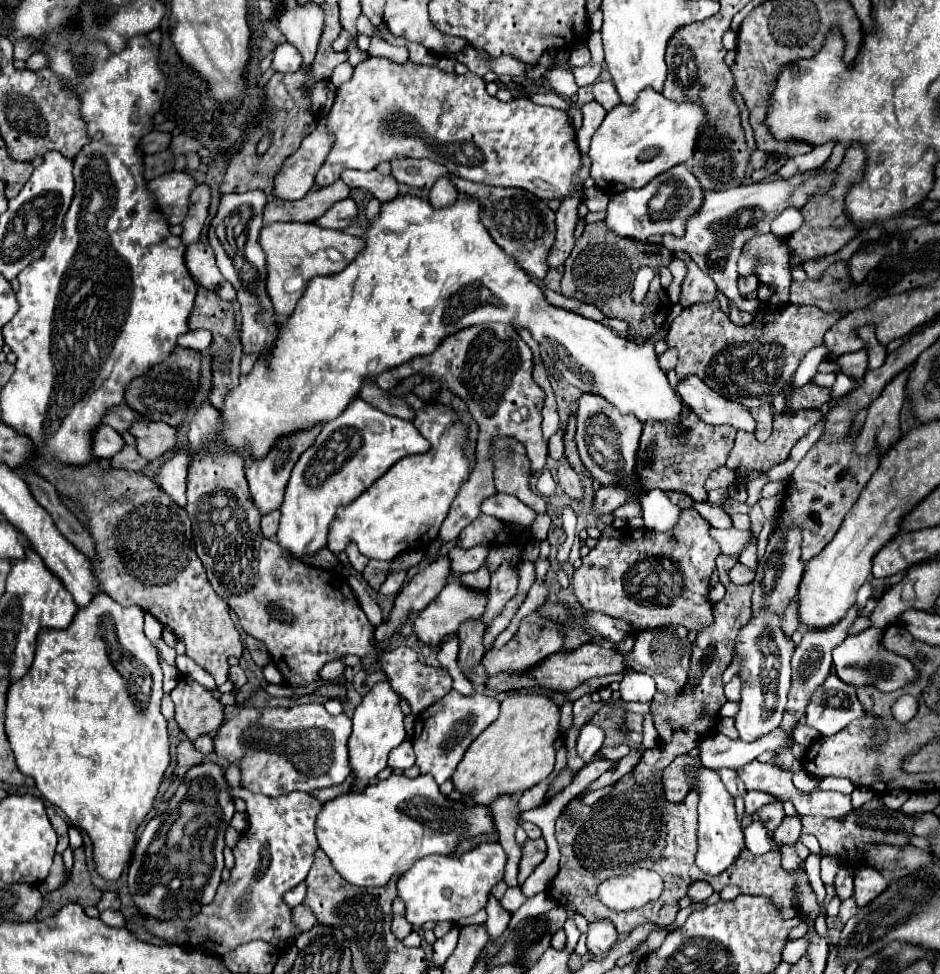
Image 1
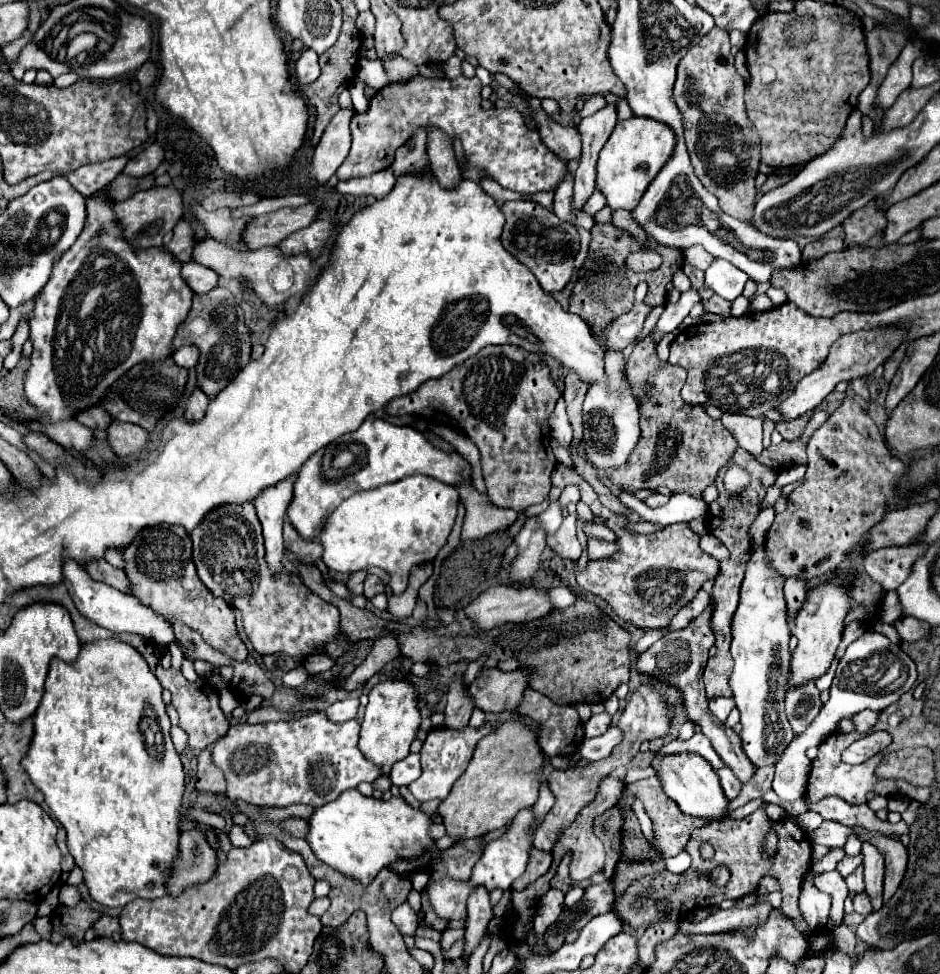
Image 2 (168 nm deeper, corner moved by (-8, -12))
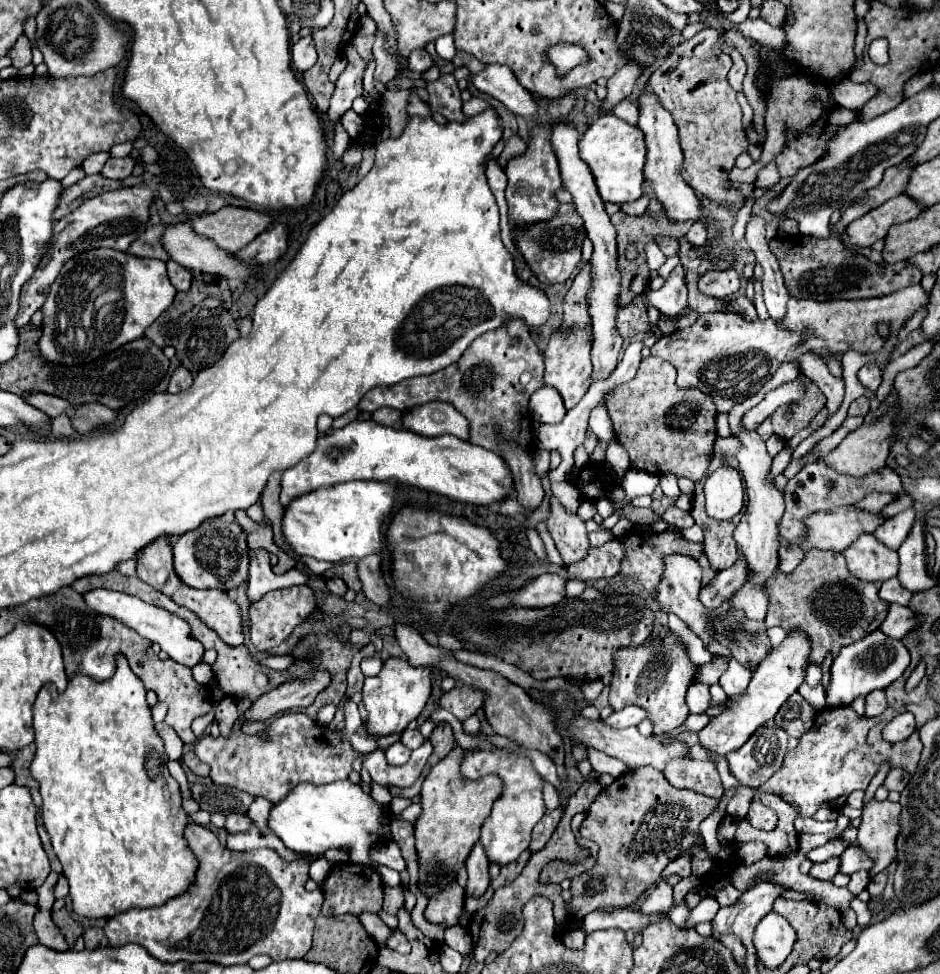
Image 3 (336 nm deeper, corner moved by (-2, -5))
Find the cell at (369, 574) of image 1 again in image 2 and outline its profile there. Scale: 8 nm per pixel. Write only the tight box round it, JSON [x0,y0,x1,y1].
[364,574,384,600]

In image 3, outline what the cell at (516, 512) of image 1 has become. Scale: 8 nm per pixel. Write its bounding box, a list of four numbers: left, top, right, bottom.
[404,403,468,439]

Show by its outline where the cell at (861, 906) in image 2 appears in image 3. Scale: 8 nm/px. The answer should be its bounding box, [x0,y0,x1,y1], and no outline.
[848,871,868,897]

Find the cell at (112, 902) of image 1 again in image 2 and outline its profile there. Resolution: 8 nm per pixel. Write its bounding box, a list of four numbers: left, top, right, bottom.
[94,916,120,940]

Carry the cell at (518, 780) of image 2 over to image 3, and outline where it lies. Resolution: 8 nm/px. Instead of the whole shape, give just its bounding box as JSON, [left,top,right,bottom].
[414,745,504,897]

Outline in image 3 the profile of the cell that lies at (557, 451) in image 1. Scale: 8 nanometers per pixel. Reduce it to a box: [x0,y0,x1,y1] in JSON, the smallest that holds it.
[530,385,566,423]

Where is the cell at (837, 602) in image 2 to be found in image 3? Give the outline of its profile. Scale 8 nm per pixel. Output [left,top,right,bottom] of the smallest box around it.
[698,631,812,755]

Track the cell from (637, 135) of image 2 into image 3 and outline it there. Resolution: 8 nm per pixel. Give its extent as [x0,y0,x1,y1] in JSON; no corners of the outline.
[580,113,646,205]

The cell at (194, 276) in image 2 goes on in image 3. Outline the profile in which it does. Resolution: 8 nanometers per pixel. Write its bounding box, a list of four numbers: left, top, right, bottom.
[168,261,192,291]

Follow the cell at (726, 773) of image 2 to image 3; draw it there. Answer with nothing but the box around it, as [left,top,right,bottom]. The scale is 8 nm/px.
[666,761,724,799]

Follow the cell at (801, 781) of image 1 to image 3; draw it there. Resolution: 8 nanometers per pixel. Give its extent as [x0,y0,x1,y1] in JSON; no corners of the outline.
[661,852,692,880]

